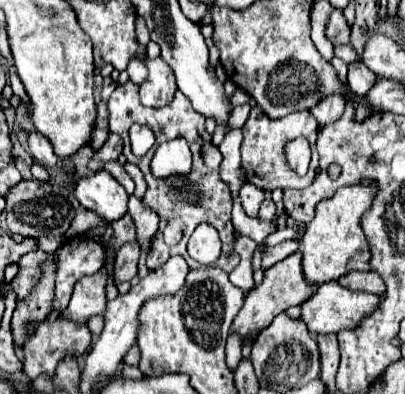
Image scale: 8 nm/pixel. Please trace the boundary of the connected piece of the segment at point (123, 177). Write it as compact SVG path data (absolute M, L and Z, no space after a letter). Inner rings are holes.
M109 161L107 165L105 165L105 169L125 187L125 191L127 193L133 193L133 189L135 189L135 183L133 183L133 179L127 175L127 171L123 169L123 165L119 163L119 161Z

